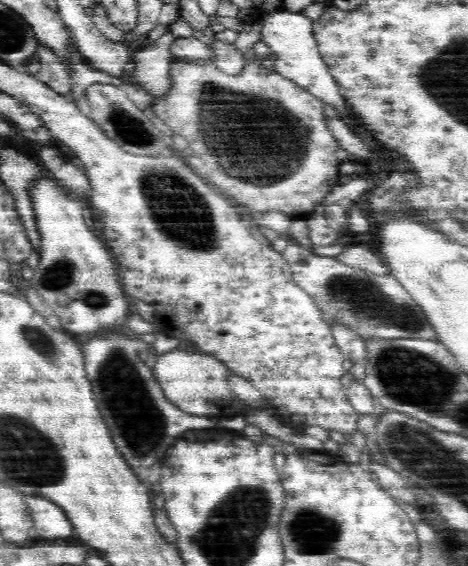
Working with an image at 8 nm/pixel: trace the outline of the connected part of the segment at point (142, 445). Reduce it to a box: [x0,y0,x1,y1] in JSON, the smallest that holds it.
[81,332,216,474]

